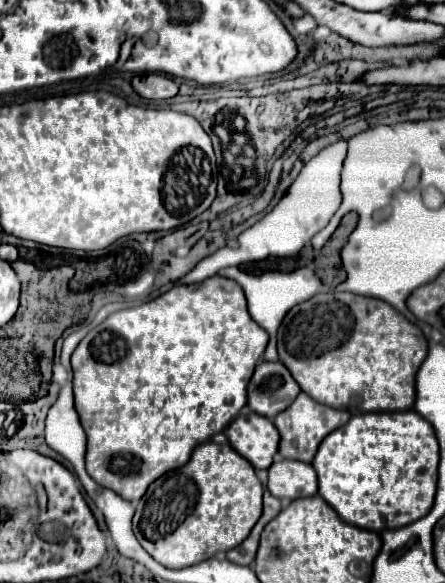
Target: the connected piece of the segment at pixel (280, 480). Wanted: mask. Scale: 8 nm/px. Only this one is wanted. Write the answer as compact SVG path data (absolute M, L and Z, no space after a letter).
M277 460L269 468L267 488L277 498L303 498L317 492L317 474L311 464L299 460Z

